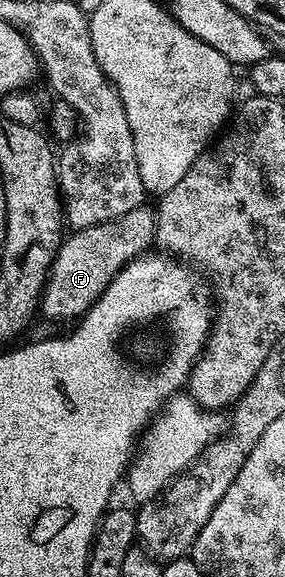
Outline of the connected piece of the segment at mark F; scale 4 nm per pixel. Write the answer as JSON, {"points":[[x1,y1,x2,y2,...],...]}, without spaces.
{"points":[[143,203,138,209,128,211,128,215,120,215,120,219,73,230,63,240,46,277,40,302,41,316,43,313,50,321,81,319,94,306,96,299,104,295,114,276,129,261,143,256,149,250,146,248,154,245,154,214,155,210,151,206,149,209,149,204]]}

